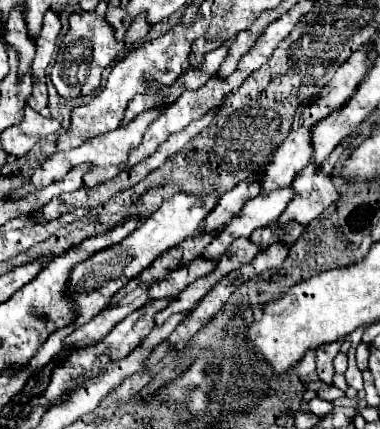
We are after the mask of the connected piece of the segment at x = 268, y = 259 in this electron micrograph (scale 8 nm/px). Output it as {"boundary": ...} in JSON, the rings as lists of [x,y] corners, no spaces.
{"boundary":[[[272,244],[264,252],[260,252],[260,256],[256,256],[256,260],[252,264],[244,266],[242,272],[246,274],[246,278],[250,278],[250,276],[260,274],[264,270],[270,270],[274,266],[280,266],[288,258],[288,252],[290,252],[290,246],[286,246],[286,244]]]}

